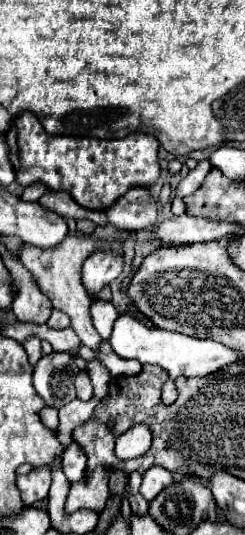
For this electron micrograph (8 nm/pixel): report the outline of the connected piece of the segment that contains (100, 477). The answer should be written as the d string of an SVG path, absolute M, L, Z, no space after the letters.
M98 469L96 473L92 473L92 477L84 477L70 487L64 513L70 515L82 507L100 513L106 505L108 495L108 473L104 473L104 469Z

